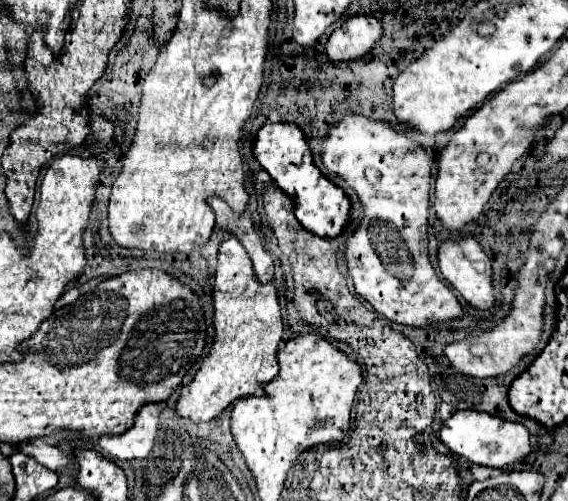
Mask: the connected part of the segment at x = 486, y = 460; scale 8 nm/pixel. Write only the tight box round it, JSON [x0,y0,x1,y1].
[438,409,530,469]

